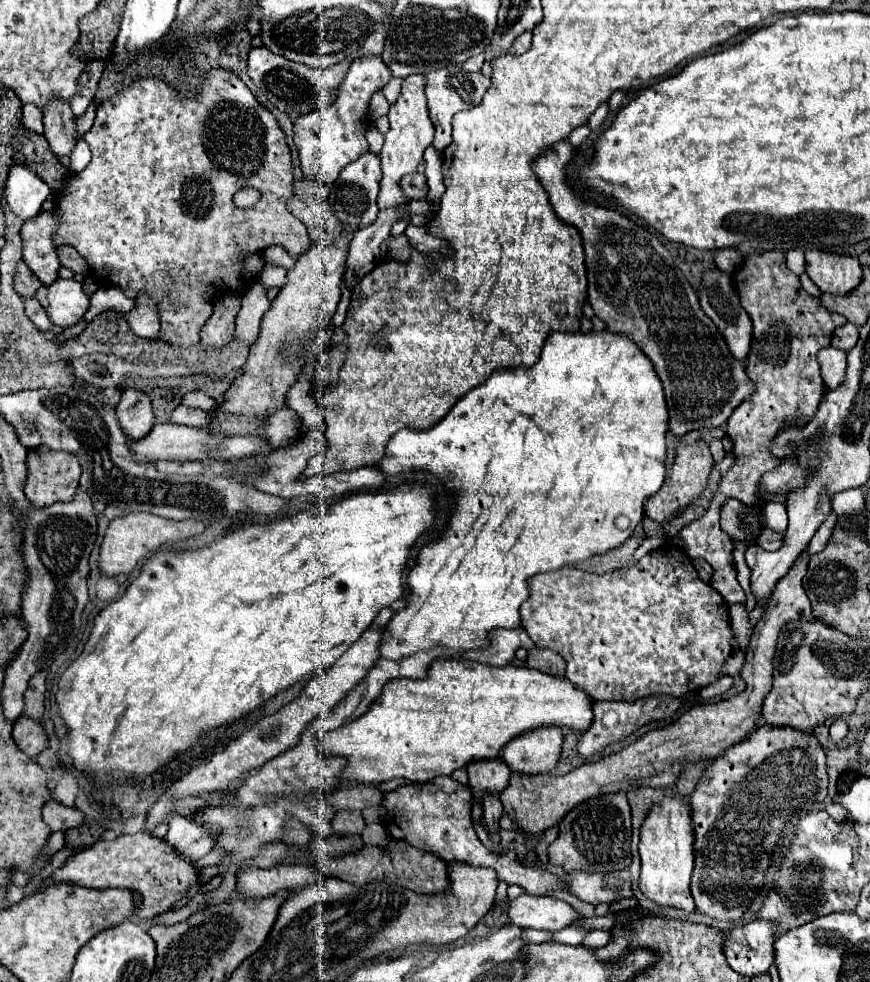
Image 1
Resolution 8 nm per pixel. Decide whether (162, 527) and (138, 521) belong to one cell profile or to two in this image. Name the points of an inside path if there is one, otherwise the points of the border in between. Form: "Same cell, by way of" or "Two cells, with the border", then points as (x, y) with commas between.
Same cell, by way of (150, 524)

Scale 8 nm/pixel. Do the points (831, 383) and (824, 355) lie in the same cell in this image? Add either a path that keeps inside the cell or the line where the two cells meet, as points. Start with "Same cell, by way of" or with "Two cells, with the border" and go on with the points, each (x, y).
Same cell, by way of (826, 369)

